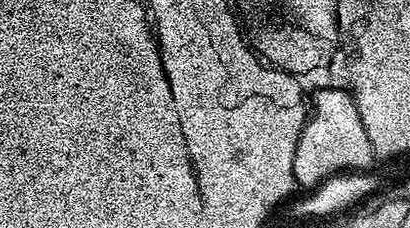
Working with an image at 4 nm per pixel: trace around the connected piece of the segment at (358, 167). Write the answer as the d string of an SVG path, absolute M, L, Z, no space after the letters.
M345 88L313 92L310 112L295 147L295 184L314 189L327 178L340 172L367 172L376 158L376 145L370 139L366 121L358 113L351 92Z

